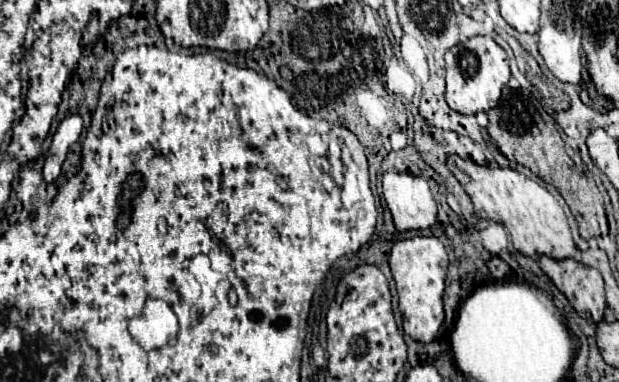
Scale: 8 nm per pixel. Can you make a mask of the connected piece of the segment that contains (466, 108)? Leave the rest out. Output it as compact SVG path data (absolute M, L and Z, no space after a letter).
M486 35L472 37L456 47L448 49L446 55L446 101L448 105L464 115L474 115L496 107L502 87L510 79L510 65L506 51Z

